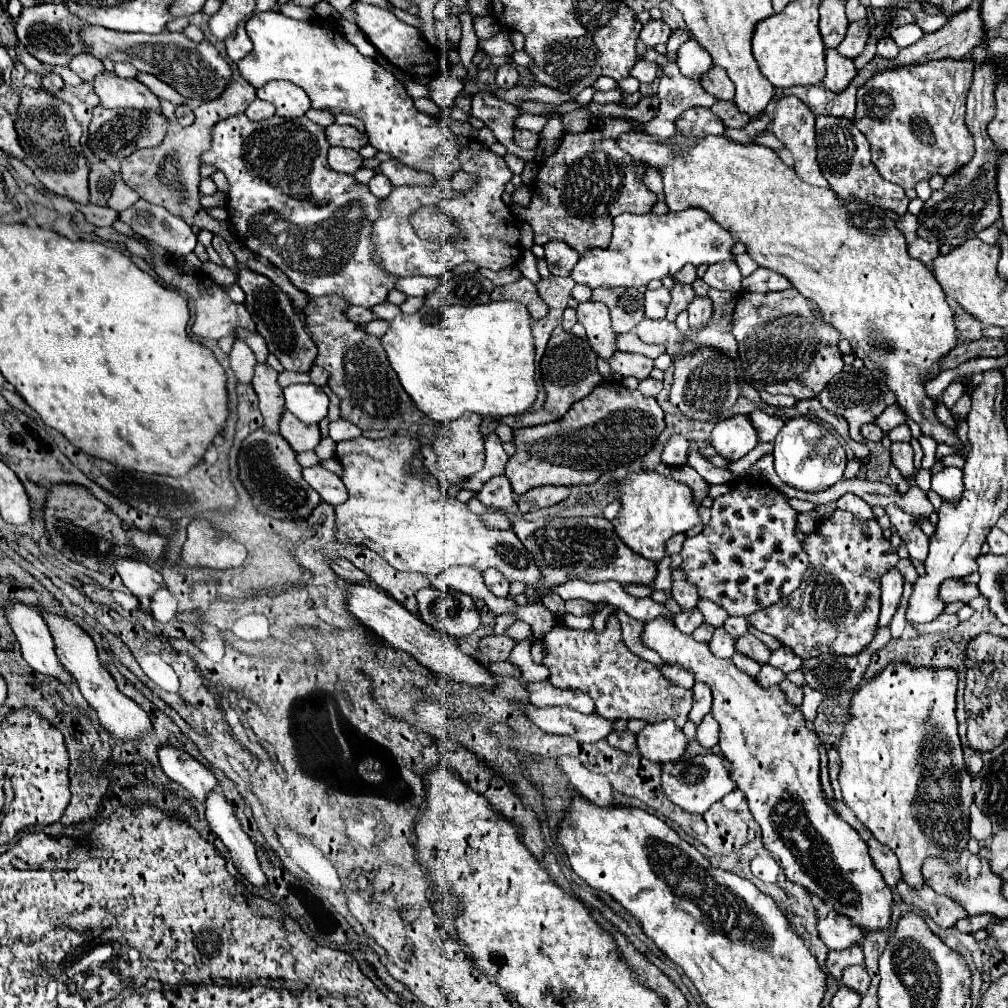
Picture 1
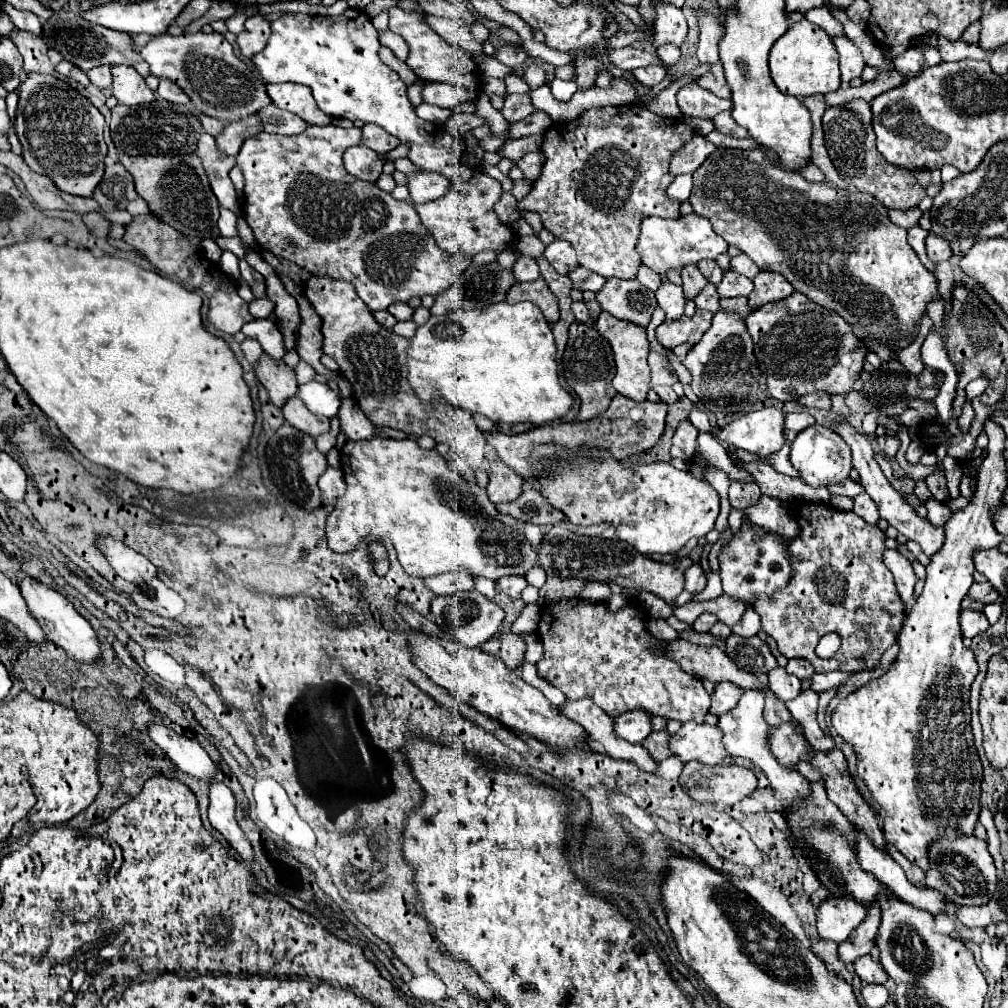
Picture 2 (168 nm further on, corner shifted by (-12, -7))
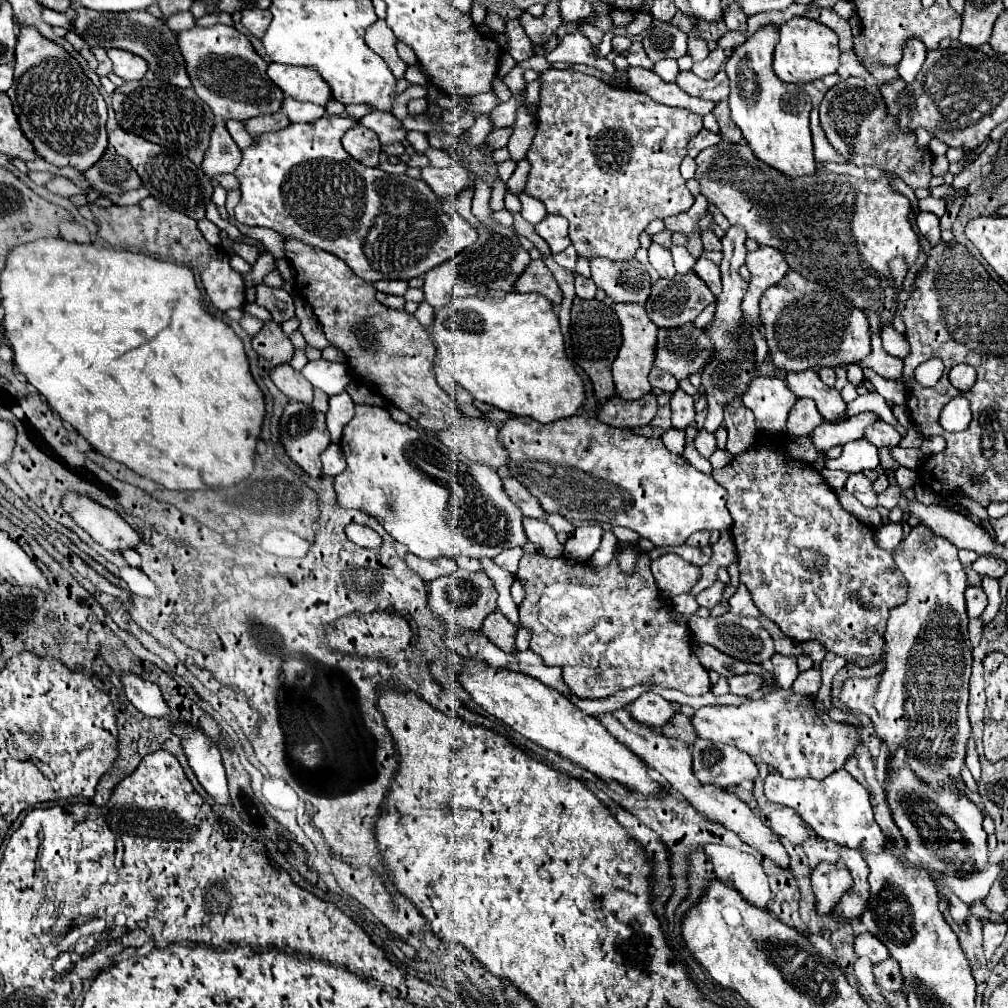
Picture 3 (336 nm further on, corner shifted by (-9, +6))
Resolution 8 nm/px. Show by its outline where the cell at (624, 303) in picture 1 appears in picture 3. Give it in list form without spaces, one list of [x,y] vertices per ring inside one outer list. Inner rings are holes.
[[[607,258],[589,260],[591,278],[613,302],[645,304],[651,292],[651,278],[637,262],[613,262]]]

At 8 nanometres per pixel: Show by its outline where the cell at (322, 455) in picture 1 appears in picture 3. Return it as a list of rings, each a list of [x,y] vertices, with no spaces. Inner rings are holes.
[[[331,444],[321,454],[321,464],[323,464],[323,476],[337,476],[339,472],[345,470],[345,458],[337,444]]]

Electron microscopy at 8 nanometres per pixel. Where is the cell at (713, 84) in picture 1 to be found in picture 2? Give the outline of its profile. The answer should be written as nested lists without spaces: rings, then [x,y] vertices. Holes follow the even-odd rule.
[[[714,63],[714,65],[710,67],[710,71],[702,75],[702,77],[698,79],[698,85],[704,87],[704,89],[708,89],[708,91],[712,91],[712,93],[718,95],[718,97],[730,99],[730,87],[728,87],[728,83],[726,83],[726,79],[724,79],[724,69],[722,69],[720,63]]]

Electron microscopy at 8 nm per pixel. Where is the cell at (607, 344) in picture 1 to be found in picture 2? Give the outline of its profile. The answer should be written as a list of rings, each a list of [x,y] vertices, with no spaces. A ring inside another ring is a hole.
[[[606,311],[600,313],[600,317],[596,321],[596,329],[600,331],[600,335],[604,335],[610,341],[612,351],[614,351],[614,361],[616,361],[616,377],[612,379],[614,389],[620,395],[624,395],[624,397],[628,397],[636,403],[646,401],[646,395],[650,391],[650,367],[648,367],[648,361],[646,361],[648,353],[650,353],[650,341],[648,341],[646,329],[642,329],[636,323],[614,319]]]

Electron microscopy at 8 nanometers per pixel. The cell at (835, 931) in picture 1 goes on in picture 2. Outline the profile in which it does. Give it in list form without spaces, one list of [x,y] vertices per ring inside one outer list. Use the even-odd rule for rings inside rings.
[[[828,895],[816,907],[816,927],[822,939],[842,943],[866,917],[866,907],[852,895]]]

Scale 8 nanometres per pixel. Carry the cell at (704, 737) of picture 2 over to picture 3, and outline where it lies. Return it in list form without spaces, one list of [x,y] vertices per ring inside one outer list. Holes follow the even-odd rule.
[[[775,690],[771,694],[763,694],[763,696],[751,696],[747,704],[743,706],[705,706],[695,710],[695,714],[691,716],[691,726],[695,730],[695,734],[703,740],[709,742],[723,742],[723,744],[731,744],[735,742],[735,746],[751,756],[759,756],[761,760],[767,762],[769,768],[777,768],[785,778],[805,778],[805,776],[813,776],[813,778],[825,778],[827,774],[831,774],[833,770],[843,768],[845,760],[855,752],[855,744],[861,742],[859,734],[853,728],[845,728],[843,724],[835,724],[829,720],[829,714],[825,712],[823,704],[819,704],[813,696],[797,696],[791,690]]]

